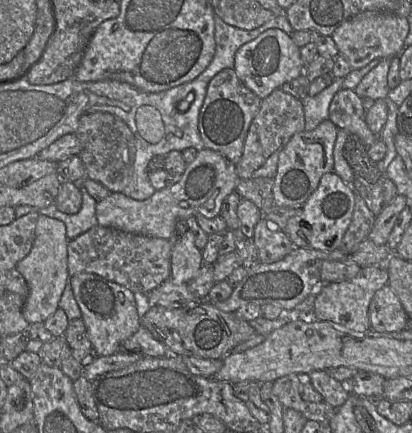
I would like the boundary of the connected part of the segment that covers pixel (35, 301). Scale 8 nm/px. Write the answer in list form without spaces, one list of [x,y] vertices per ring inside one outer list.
[[[39,214],[33,247],[28,256],[19,261],[16,267],[28,286],[28,297],[22,314],[30,324],[44,323],[59,308],[59,301],[70,278],[68,273],[68,241],[65,223]]]

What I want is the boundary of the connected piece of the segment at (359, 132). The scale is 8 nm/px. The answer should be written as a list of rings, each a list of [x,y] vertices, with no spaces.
[[[340,89],[329,106],[329,118],[338,129],[356,136],[366,147],[379,139],[365,121],[362,99],[351,89]]]

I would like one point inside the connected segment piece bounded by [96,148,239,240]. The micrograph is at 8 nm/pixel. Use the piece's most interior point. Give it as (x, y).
(210, 178)

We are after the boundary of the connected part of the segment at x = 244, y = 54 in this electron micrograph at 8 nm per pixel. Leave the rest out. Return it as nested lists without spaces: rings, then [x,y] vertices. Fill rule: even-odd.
[[[276,28],[260,34],[254,40],[242,45],[235,54],[234,71],[239,80],[260,99],[269,96],[272,91],[304,72],[300,48],[290,35]]]

